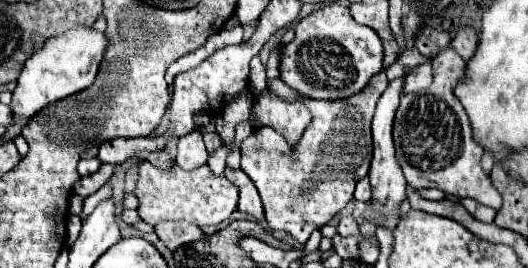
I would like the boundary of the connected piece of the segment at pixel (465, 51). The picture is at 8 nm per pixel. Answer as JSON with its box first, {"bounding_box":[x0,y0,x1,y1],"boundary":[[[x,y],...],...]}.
{"bounding_box":[451,28,479,62],"boundary":[[[461,28],[457,32],[453,32],[453,40],[451,40],[451,48],[455,52],[459,52],[459,56],[467,62],[473,58],[475,50],[477,50],[477,42],[479,42],[479,36],[473,28]]]}

